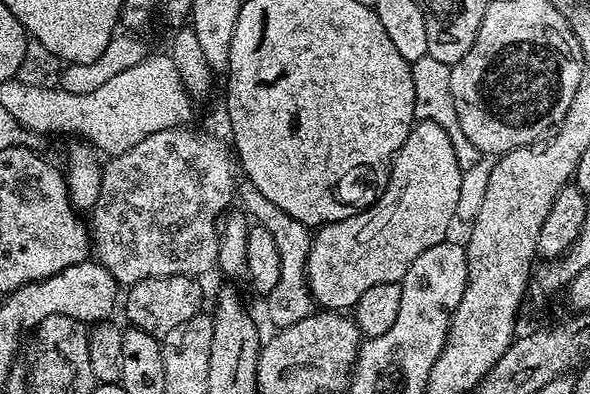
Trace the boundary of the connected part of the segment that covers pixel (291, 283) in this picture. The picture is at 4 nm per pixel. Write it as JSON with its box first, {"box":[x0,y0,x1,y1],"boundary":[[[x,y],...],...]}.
{"box":[258,201,313,328],"boundary":[[[260,201],[258,225],[273,232],[273,240],[277,240],[277,252],[281,252],[281,280],[277,280],[277,288],[269,296],[271,302],[272,327],[282,328],[289,324],[297,324],[297,320],[305,320],[313,312],[311,290],[307,286],[307,257],[311,247],[312,231],[301,220],[293,220],[289,212],[281,212],[277,204]]]}

